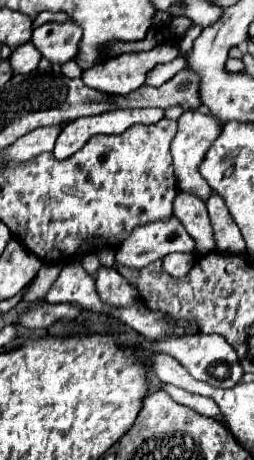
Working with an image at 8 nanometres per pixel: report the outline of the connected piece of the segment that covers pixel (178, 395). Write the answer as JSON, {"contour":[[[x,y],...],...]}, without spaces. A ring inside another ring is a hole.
{"contour":[[[165,384],[165,392],[167,392],[175,402],[193,408],[193,410],[199,412],[201,416],[207,416],[207,418],[213,418],[213,420],[225,424],[223,414],[219,412],[219,408],[217,408],[217,404],[215,404],[213,400],[209,400],[209,398],[205,398],[205,396],[199,396],[199,394],[185,392],[185,390],[181,390],[181,388],[173,388],[171,384]]]}

